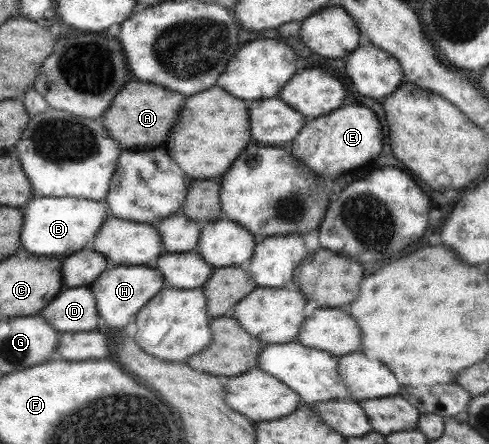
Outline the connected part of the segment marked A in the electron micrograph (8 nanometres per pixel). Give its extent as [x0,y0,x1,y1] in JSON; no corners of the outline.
[101,81,184,149]

